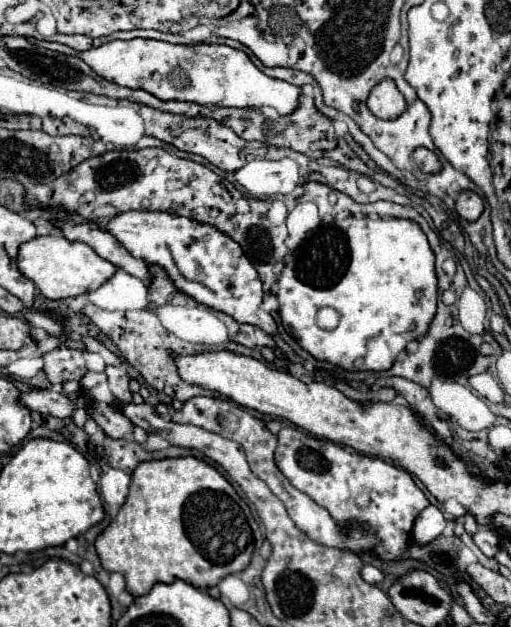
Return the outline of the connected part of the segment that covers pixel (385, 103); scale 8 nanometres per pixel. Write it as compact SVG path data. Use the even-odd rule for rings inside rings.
M381 81L381 85L377 85L377 89L373 89L373 93L369 95L367 105L379 119L397 119L407 107L393 81Z

